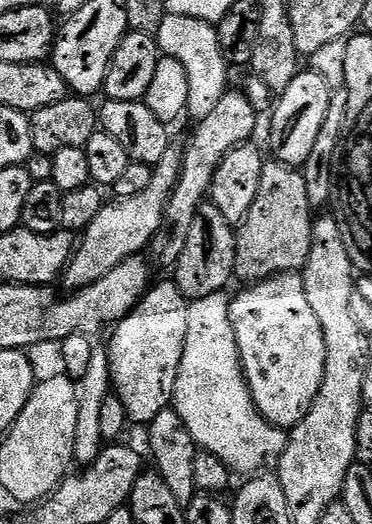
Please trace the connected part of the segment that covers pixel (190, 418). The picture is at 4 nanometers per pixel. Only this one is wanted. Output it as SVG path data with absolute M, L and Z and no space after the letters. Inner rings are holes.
M216 291L215 293L211 293L211 297L199 297L190 302L189 312L187 313L187 337L183 341L183 361L179 365L179 373L177 374L177 380L175 381L171 407L172 410L179 413L179 417L183 417L183 425L187 425L187 433L191 433L191 437L195 440L200 450L211 453L215 457L219 457L219 459L234 472L243 471L245 472L243 474L251 475L260 472L264 468L262 466L267 464L269 461L271 463L281 458L281 454L285 448L287 435L282 428L276 427L275 424L269 423L264 419L264 417L259 413L255 401L251 397L249 386L245 380L245 374L243 373L241 358L239 357L239 345L235 341L235 329L231 327L229 301L230 296L226 294L225 291Z

